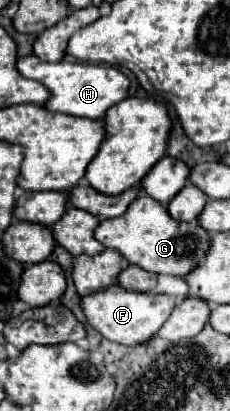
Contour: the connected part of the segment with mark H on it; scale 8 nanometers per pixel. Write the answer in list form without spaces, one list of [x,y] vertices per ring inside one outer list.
[[[23,56],[17,60],[17,70],[31,80],[41,82],[49,88],[51,98],[45,104],[51,112],[61,112],[69,116],[103,118],[105,112],[117,102],[125,100],[129,94],[129,78],[115,66],[95,66],[79,62],[47,62],[37,56]]]

